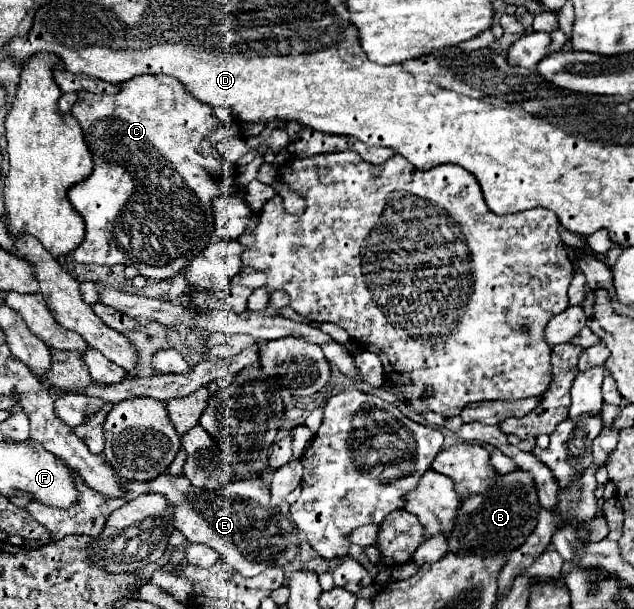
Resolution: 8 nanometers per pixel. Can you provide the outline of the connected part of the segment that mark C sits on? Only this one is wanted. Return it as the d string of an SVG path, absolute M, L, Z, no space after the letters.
M150 74L136 76L136 78L120 84L120 92L114 94L114 96L80 92L78 102L72 108L72 116L80 122L86 146L90 148L92 158L94 158L94 172L82 184L72 186L70 192L68 192L68 198L70 198L72 206L80 212L80 216L86 222L86 236L80 242L80 248L74 250L74 260L84 262L84 264L106 264L106 266L124 264L124 266L134 266L134 268L140 270L140 274L144 278L156 280L156 282L176 276L180 270L184 270L190 264L190 260L194 260L194 256L198 256L198 252L202 252L202 248L206 248L212 242L212 236L214 236L214 208L212 208L212 202L214 202L214 198L216 196L235 194L236 189L232 189L236 188L234 180L230 182L222 178L222 176L231 176L234 179L236 175L236 172L234 172L235 167L226 166L222 156L218 156L218 152L216 152L216 144L222 138L228 136L226 126L214 116L212 106L202 104L194 96L190 96L182 88L182 84L178 84L176 78L172 78L172 76L150 76Z

